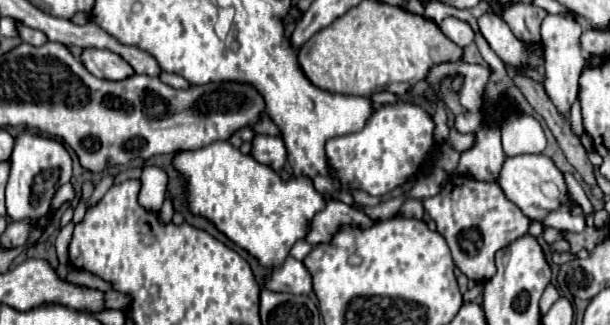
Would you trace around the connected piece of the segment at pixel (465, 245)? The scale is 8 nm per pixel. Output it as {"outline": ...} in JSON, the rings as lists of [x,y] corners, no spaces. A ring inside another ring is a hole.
{"outline":[[[451,175],[439,195],[421,201],[445,237],[455,265],[475,283],[487,283],[495,273],[495,253],[529,233],[533,219],[515,207],[493,181],[477,181],[467,175]]]}

